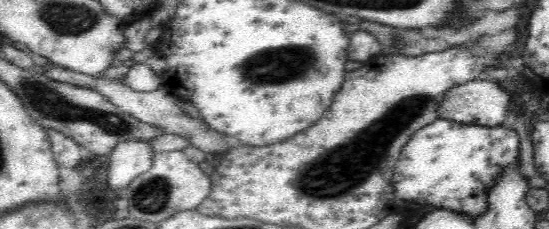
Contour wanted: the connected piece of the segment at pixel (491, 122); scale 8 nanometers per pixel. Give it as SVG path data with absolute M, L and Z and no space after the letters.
M494 81L463 82L445 94L437 113L442 119L458 121L461 124L495 128L495 126L503 124L505 114L508 113L511 106L511 97L506 91Z

